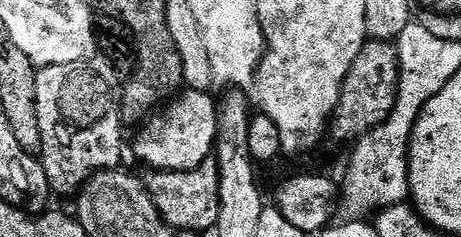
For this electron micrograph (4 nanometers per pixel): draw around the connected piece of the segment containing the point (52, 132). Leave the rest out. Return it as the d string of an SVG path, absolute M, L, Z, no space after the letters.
M97 55L82 63L46 65L36 75L36 110L38 127L42 131L42 147L38 160L44 166L49 190L75 194L94 173L117 168L124 153L124 133L120 119L122 78L114 71L107 57Z

